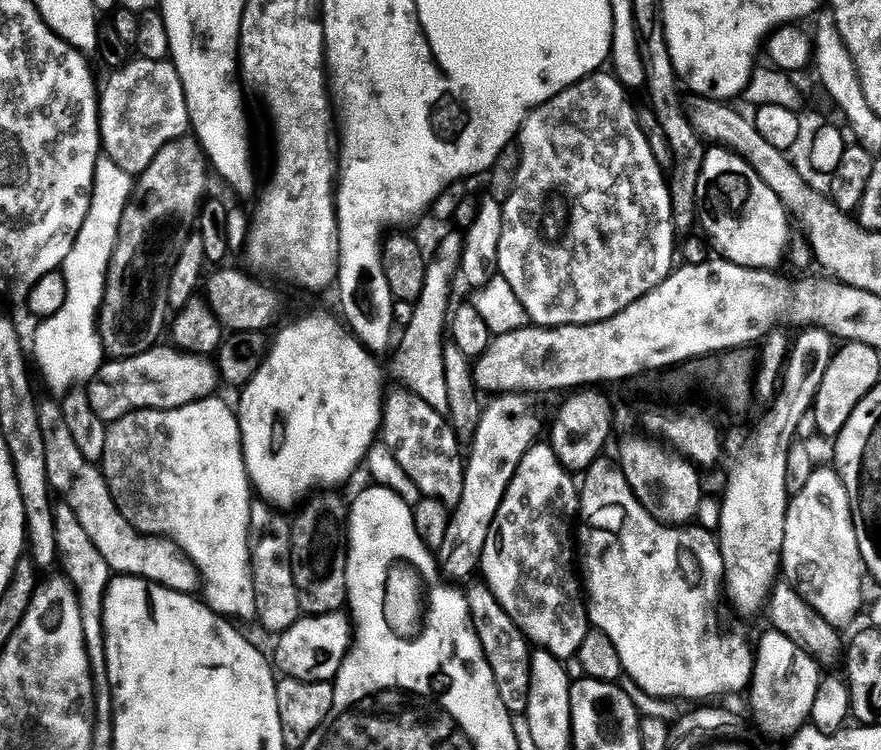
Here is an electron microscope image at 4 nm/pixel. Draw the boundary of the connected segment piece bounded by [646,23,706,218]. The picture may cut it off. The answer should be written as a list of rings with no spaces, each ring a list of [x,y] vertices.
[[[663,23],[658,26],[650,26],[650,30],[646,34],[646,48],[650,53],[650,93],[652,92],[652,104],[656,107],[656,116],[664,123],[664,132],[668,135],[669,146],[678,155],[684,156],[684,165],[681,166],[676,180],[674,176],[674,183],[671,185],[672,209],[676,211],[677,217],[684,218],[698,208],[700,168],[704,165],[706,144],[698,129],[688,121],[685,101],[683,99],[680,101],[680,88],[676,85],[678,76],[667,52],[668,40],[664,36]]]

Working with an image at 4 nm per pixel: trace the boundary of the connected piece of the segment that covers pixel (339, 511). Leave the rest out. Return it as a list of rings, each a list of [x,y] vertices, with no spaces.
[[[317,491],[292,524],[292,562],[300,585],[302,608],[308,614],[339,612],[348,604],[346,562],[350,508],[336,492],[339,491]]]

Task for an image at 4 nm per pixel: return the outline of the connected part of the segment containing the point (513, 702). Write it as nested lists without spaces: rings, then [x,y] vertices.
[[[473,583],[472,589],[467,589],[468,605],[472,614],[472,625],[476,628],[480,641],[484,646],[484,653],[494,670],[494,676],[498,682],[498,688],[502,694],[502,700],[506,702],[508,711],[513,714],[524,714],[528,711],[528,699],[530,698],[530,682],[532,681],[532,653],[530,641],[524,634],[524,629],[512,619],[511,611],[500,605],[500,600],[484,584]]]

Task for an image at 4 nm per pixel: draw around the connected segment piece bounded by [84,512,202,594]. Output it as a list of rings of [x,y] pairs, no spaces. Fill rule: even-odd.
[[[120,512],[118,518],[121,518],[118,526],[122,524],[126,528],[118,528],[118,526],[112,526],[112,528],[86,526],[84,528],[90,534],[94,544],[98,546],[102,556],[106,558],[113,573],[122,576],[137,576],[143,580],[149,580],[152,584],[161,584],[170,590],[189,594],[195,593],[201,587],[200,571],[192,565],[191,558],[173,540],[168,540],[164,536],[145,536]]]

